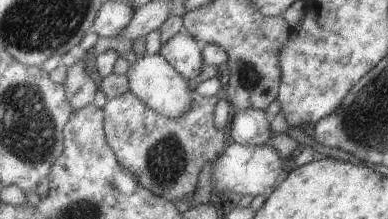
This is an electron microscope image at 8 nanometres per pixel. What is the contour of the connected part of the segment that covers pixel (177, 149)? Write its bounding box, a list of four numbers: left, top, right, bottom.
[102,90,224,202]

